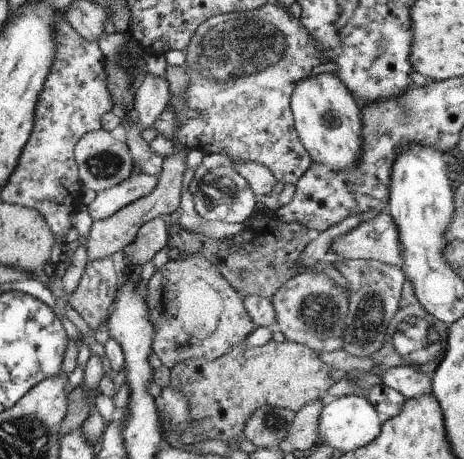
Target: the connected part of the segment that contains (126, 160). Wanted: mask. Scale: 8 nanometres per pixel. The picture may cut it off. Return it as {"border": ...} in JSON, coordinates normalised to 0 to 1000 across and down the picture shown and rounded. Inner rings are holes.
{"border":[[[228,283],[196,285],[164,320],[164,353],[172,370],[175,401],[205,420],[244,410],[284,381],[287,346],[272,309],[254,305]]]}

